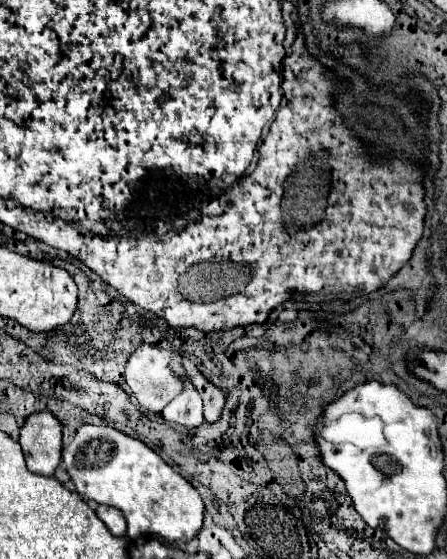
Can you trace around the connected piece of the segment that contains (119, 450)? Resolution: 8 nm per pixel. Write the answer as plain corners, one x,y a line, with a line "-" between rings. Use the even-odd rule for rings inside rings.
81,426
63,448
63,462
77,492
85,500
119,508
127,520
127,536
159,536
167,542
189,542
203,526
203,500
181,474
165,464
143,442
109,426
-
83,460
107,460
101,466
83,466

